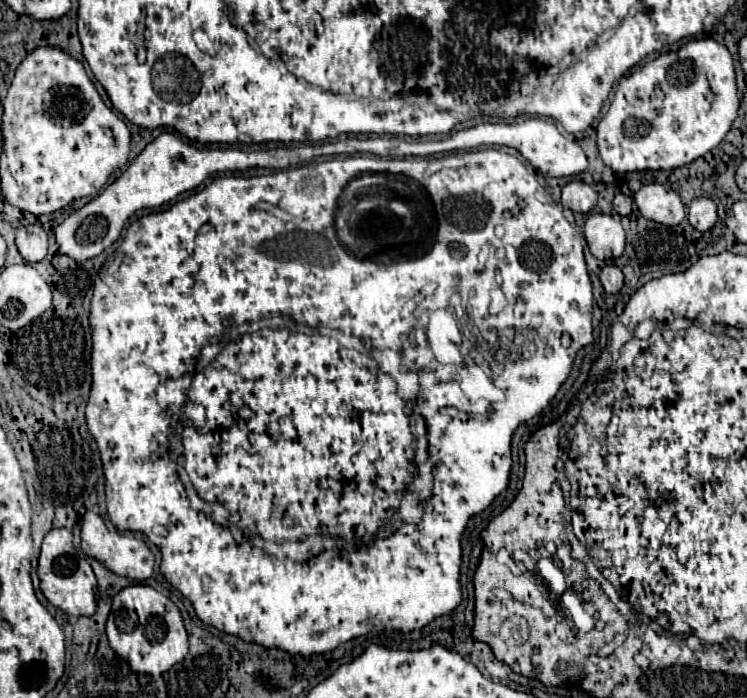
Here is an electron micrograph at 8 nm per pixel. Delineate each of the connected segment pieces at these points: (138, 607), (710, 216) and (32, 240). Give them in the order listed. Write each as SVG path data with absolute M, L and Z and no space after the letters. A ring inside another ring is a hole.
M129 585L113 597L107 639L111 649L129 663L131 671L141 675L161 675L189 653L187 631L177 605L149 585Z
M709 197L695 199L689 205L687 219L697 231L709 231L717 223L717 205Z
M41 223L17 229L17 247L27 263L37 263L47 255L47 235Z

